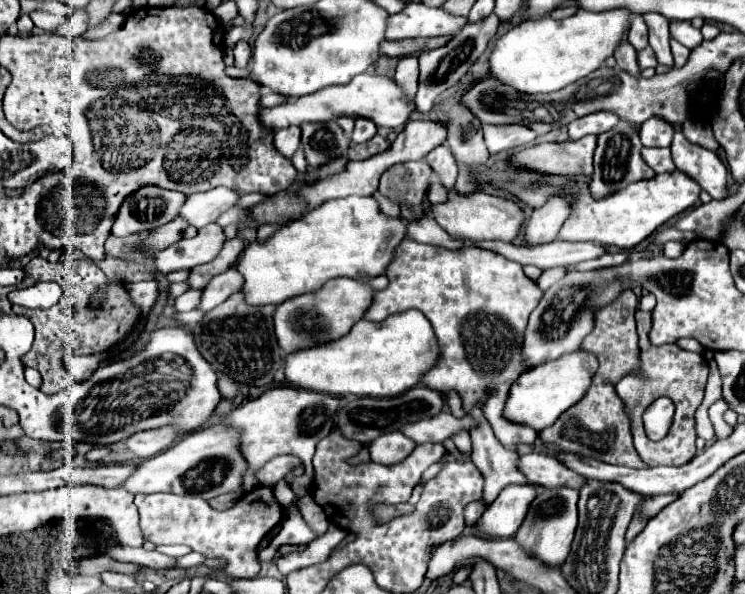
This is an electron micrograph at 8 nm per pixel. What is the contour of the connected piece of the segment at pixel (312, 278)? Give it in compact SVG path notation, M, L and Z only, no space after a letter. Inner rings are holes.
M349 195L343 199L331 199L319 205L317 209L307 211L301 219L283 225L281 229L275 231L275 235L267 237L265 241L257 241L257 239L251 241L243 249L243 253L239 255L233 267L245 279L241 291L245 293L245 301L249 305L271 305L271 303L279 305L295 295L311 293L319 289L325 281L335 279L335 277L351 277L351 279L363 281L363 279L381 275L391 261L393 249L403 241L403 237L405 237L405 225L401 217L397 219L385 217L379 211L375 197Z

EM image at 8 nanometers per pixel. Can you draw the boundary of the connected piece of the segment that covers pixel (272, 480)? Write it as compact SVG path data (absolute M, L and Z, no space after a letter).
M283 455L283 457L275 457L269 463L265 463L259 471L257 471L257 479L261 485L275 485L279 483L289 471L293 471L295 467L299 467L301 461L295 455Z

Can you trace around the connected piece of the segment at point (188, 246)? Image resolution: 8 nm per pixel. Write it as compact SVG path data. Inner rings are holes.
M215 223L197 231L193 239L179 239L167 249L159 251L153 261L161 273L171 273L179 269L193 269L195 265L209 263L223 247L223 229Z

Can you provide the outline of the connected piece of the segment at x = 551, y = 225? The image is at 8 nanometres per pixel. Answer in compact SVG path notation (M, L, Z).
M553 197L543 207L531 213L531 217L525 221L525 227L523 227L523 239L527 247L549 243L557 237L561 225L569 215L567 203L569 201L563 197Z

